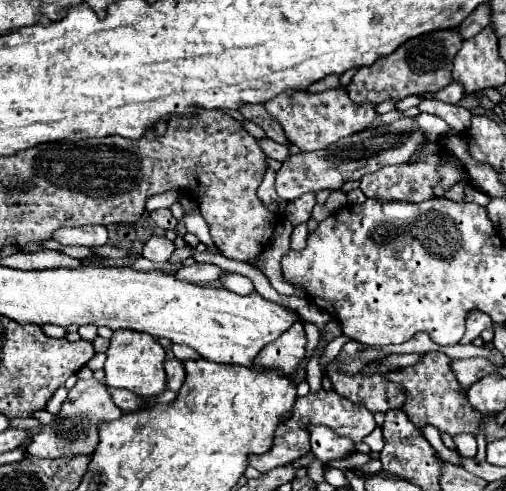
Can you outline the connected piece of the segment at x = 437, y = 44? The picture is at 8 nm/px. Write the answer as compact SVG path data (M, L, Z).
M456 29L434 31L416 39L406 41L394 53L378 59L372 67L362 67L352 77L352 83L346 87L348 95L356 105L378 105L382 101L400 101L408 95L428 95L444 89L452 81L452 59L462 45L460 35Z

